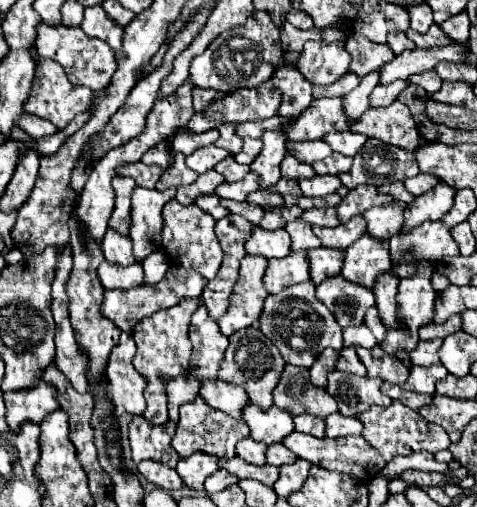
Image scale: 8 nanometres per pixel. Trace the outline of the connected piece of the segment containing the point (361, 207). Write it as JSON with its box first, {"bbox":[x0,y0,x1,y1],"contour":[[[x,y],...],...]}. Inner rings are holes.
{"bbox":[336,185,394,223],"contour":[[[360,185],[358,189],[350,189],[348,195],[342,199],[342,203],[336,207],[338,221],[346,223],[354,215],[362,215],[366,209],[374,205],[390,205],[394,199],[388,195],[378,195],[374,185]]]}

